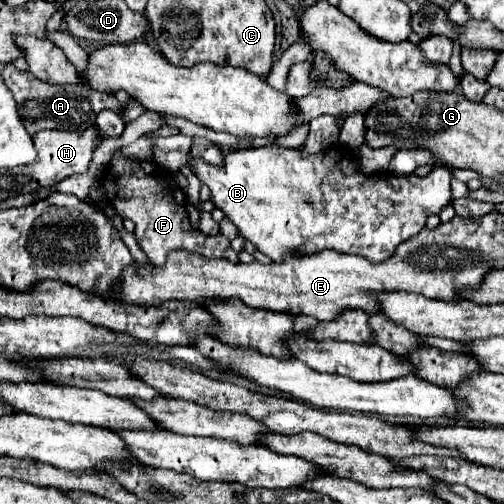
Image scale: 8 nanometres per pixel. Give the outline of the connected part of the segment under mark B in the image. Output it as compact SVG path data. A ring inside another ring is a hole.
M318 116L318 118L314 118L312 122L310 122L310 132L308 132L308 138L306 138L306 142L298 148L298 150L294 150L294 148L280 148L280 146L274 146L274 144L270 144L270 146L262 146L262 148L244 148L244 150L236 150L236 152L232 152L232 154L228 154L226 156L226 164L222 166L222 168L218 168L218 166L210 166L210 164L206 164L204 160L192 160L190 158L190 164L192 164L192 172L200 178L200 182L202 184L206 184L210 190L212 190L212 201L208 200L204 202L204 210L206 212L212 212L214 210L214 204L218 206L218 208L222 208L224 210L224 214L236 224L236 228L238 228L238 232L248 240L248 242L252 242L262 254L266 254L266 256L270 256L274 262L282 262L286 256L310 256L310 254L316 254L316 252L322 252L324 248L330 248L330 250L336 250L336 252L346 252L346 254L358 254L358 256L364 256L364 258L368 258L368 260L372 260L372 262L382 262L382 260L388 260L392 254L394 254L394 250L402 244L402 242L406 242L410 236L414 236L416 232L420 232L422 230L422 226L426 224L426 218L430 216L430 214L438 214L440 212L440 208L444 208L444 206L448 206L448 202L450 202L450 198L452 198L452 194L450 194L450 168L446 168L446 166L434 166L434 170L428 174L428 176L424 176L424 178L420 178L420 176L416 176L416 174L410 174L410 176L364 176L364 174L360 174L358 170L356 170L356 162L354 162L354 156L350 154L350 150L346 150L344 146L334 146L334 148L330 148L332 144L336 144L338 142L338 134L340 134L340 130L342 130L342 124L340 124L340 118L338 116Z

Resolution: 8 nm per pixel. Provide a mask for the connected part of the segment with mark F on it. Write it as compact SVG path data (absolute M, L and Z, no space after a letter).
M116 152L114 158L110 160L106 180L102 182L102 186L110 200L118 198L118 214L122 218L130 218L136 224L134 236L138 238L140 248L146 252L148 260L154 266L164 266L168 254L174 250L188 250L204 258L224 258L230 262L240 262L238 252L232 250L230 240L226 236L222 236L221 233L208 236L190 226L184 206L186 204L184 192L174 184L172 174L164 172L160 166L156 166L156 162L148 160L132 162Z

